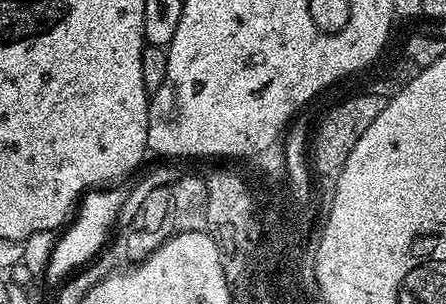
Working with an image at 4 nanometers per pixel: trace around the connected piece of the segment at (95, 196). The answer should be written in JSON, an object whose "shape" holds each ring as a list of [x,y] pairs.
{"shape":[[[121,182],[108,188],[88,191],[80,199],[78,208],[68,226],[60,233],[61,238],[51,252],[47,262],[47,276],[54,286],[60,285],[67,277],[88,265],[103,250],[114,231],[117,218],[123,214],[123,208],[133,193],[128,183]]]}

